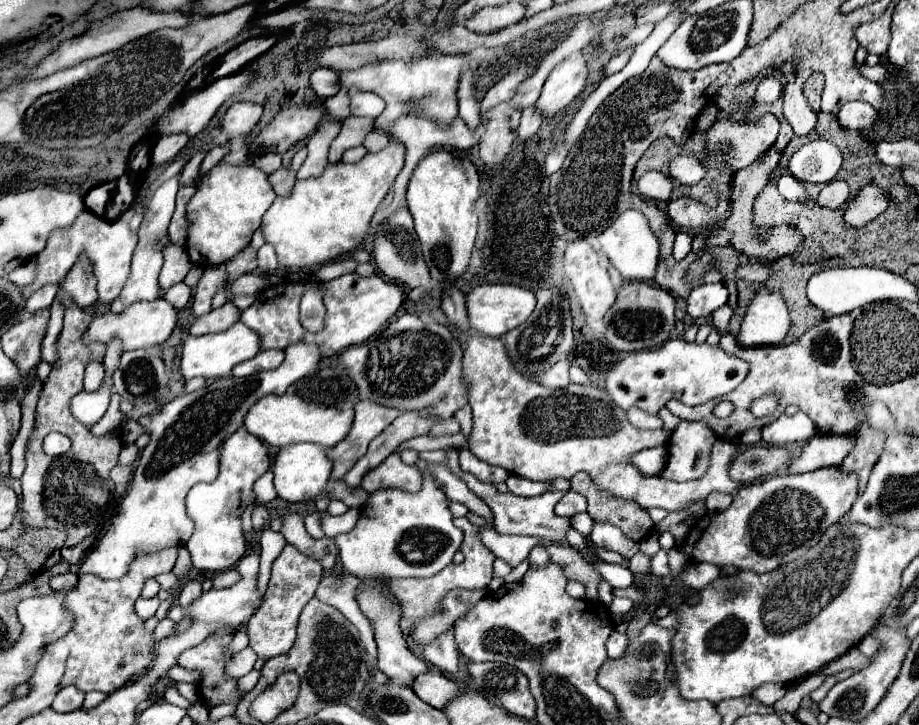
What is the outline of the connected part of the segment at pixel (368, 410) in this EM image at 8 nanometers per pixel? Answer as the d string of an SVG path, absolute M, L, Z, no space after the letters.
M361 400L355 406L355 420L347 438L327 450L327 456L333 460L331 482L343 478L345 472L349 472L367 452L369 442L379 436L399 414L401 412L395 412L395 408L383 408L379 404L371 404L371 400Z

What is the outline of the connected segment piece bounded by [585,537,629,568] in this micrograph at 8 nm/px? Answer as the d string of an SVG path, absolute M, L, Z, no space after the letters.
M585 537L585 539L599 559L603 560L604 562L618 563L627 568L629 567L628 560L625 560L620 554L602 548L597 548L595 545L593 545L589 538Z

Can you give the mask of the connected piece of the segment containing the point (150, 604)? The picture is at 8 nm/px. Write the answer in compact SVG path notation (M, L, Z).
M155 596L155 598L151 598L151 600L139 598L139 600L137 600L137 604L135 604L135 610L137 610L137 614L139 614L139 616L143 616L143 620L151 618L151 616L157 612L157 608L159 608L159 598L157 598L157 596Z

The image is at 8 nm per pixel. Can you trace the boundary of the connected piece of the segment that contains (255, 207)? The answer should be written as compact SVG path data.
M219 162L207 178L199 180L197 194L187 206L187 218L191 220L187 236L187 254L193 264L207 268L229 262L235 254L245 250L251 242L253 232L261 226L261 218L273 204L275 192L263 174L255 166L229 166Z

